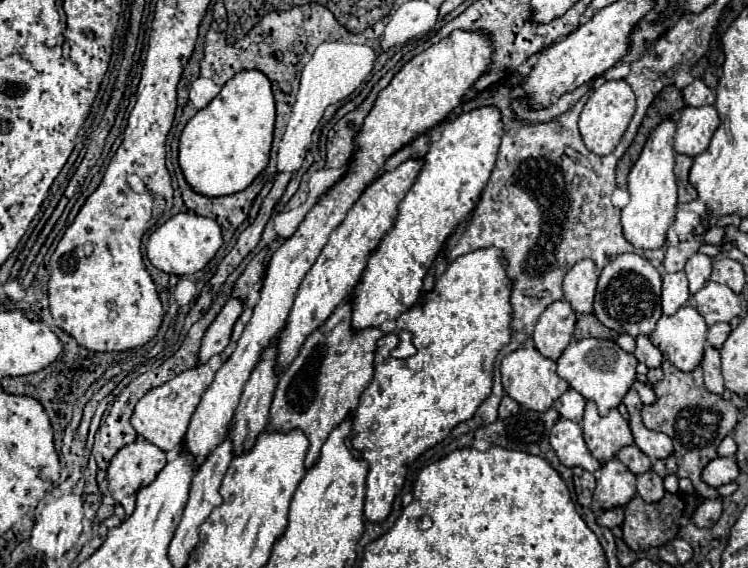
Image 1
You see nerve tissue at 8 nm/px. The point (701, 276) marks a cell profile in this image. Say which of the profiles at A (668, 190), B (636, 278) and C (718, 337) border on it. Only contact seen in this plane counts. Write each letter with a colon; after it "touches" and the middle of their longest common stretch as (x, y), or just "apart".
A: apart
B: apart
C: apart

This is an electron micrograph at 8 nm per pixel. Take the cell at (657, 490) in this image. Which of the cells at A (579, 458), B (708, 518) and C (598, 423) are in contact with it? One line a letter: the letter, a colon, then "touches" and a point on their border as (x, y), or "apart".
A: apart
B: apart
C: apart

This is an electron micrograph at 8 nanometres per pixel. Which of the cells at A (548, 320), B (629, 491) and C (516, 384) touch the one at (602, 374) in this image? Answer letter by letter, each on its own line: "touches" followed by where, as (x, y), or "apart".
A: touches (564, 349)
B: apart
C: touches (560, 376)

